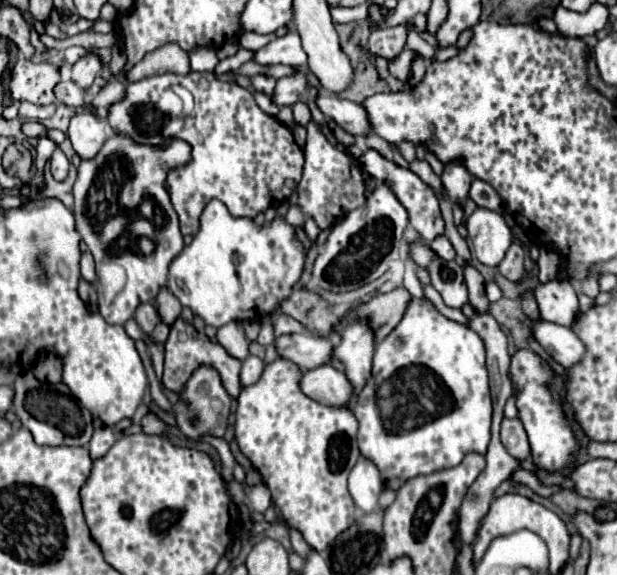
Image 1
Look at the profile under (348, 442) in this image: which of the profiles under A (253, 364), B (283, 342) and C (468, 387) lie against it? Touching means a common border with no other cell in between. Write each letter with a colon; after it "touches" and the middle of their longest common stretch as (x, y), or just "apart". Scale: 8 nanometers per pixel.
A: touches (257, 380)
B: touches (291, 361)
C: touches (357, 429)

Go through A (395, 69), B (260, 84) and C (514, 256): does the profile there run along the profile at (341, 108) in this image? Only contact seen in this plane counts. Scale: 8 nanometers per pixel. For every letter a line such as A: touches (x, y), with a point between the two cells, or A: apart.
A: apart
B: apart
C: apart

